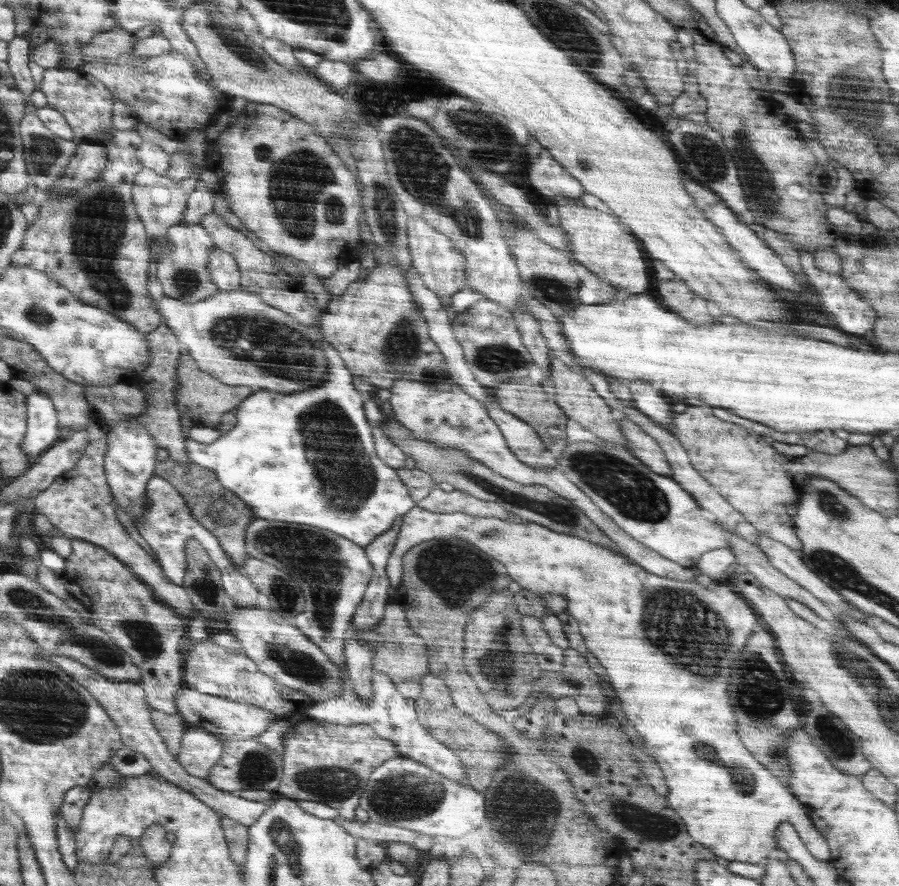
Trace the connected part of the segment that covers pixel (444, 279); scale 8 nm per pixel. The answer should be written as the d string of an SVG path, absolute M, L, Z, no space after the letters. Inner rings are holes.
M420 216L408 218L408 239L409 248L412 254L413 266L421 276L426 288L437 293L441 304L447 304L453 294L460 292L467 286L465 270L465 256L460 249L457 249L448 236L440 236L434 228L430 228Z

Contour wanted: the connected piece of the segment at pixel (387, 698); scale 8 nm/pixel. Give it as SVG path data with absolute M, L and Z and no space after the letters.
M374 672L371 678L371 701L362 702L356 694L349 678L344 681L340 697L324 702L313 702L304 710L311 719L327 720L341 725L354 723L369 724L379 737L391 740L396 745L402 757L421 761L422 764L433 769L450 780L466 780L466 771L463 762L451 748L441 743L437 736L431 735L421 726L415 707L410 707L406 699L397 691L395 682L384 673Z

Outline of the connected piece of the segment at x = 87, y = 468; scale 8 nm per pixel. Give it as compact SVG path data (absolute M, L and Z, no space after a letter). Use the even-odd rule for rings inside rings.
M106 430L104 434L98 436L97 441L90 444L89 450L78 463L77 468L66 472L66 475L57 479L50 488L34 498L36 510L48 516L51 522L70 538L84 539L99 544L114 553L120 560L125 561L142 577L142 580L146 580L154 587L160 600L173 606L178 615L189 622L199 608L192 602L188 589L184 585L175 583L159 559L154 559L136 540L133 540L126 532L124 524L118 520L116 508L112 505L115 495L111 489L105 465L108 449L109 433Z

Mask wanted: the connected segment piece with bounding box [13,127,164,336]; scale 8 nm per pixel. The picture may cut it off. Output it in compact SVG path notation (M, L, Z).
M137 127L118 129L108 136L106 143L110 146L110 164L101 179L74 196L44 204L39 219L27 232L24 246L14 254L13 264L46 272L71 288L83 301L116 313L132 323L142 336L147 336L157 331L164 320L156 299L150 295L149 270L154 258L149 232L137 209L134 194L137 176L146 167L138 156L144 138Z

